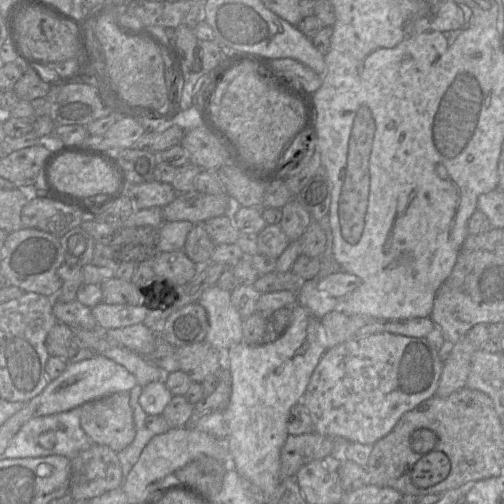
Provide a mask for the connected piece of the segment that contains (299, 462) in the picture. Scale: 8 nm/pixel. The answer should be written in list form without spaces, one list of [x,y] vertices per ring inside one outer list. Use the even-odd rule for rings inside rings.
[[[316,432],[288,435],[280,453],[280,481],[294,476],[305,464],[335,454],[332,438]]]

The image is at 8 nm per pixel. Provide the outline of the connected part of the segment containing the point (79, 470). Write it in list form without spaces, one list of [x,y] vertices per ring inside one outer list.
[[[92,444],[70,459],[69,494],[74,501],[90,500],[121,487],[123,475],[117,452]]]

